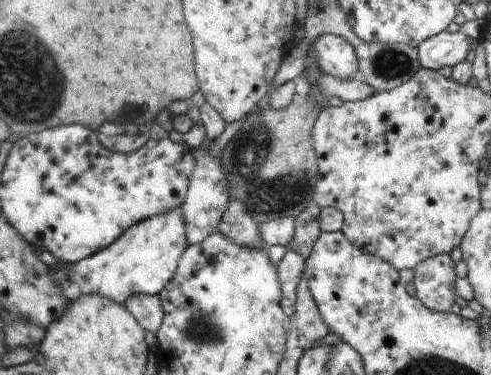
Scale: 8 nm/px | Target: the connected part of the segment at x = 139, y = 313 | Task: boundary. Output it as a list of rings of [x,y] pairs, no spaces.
[[[133,295],[125,301],[124,307],[139,321],[140,327],[157,334],[165,315],[158,295]]]

